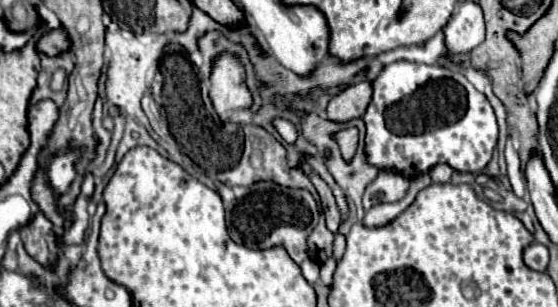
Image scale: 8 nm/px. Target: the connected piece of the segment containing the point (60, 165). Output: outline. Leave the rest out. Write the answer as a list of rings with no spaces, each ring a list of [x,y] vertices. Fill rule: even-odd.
[[[68,149],[62,155],[52,157],[52,163],[48,169],[48,179],[56,193],[64,193],[70,187],[70,183],[74,181],[74,177],[76,177],[74,163],[78,161],[78,157],[80,157],[80,149]]]

